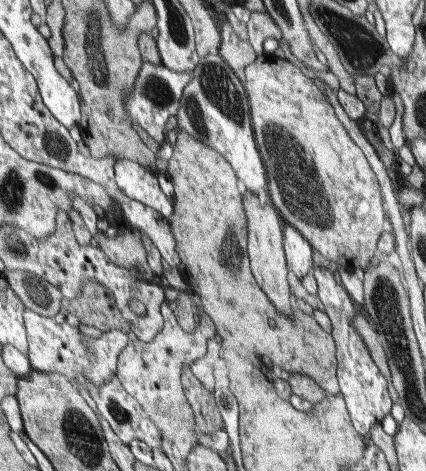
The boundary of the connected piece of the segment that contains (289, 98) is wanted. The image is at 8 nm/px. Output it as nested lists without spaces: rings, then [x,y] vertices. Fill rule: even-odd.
[[[262,52],[246,67],[244,84],[251,99],[256,144],[260,144],[260,156],[264,156],[267,165],[268,188],[274,206],[280,209],[285,222],[292,224],[324,258],[350,270],[365,269],[378,251],[386,218],[378,180],[363,150],[350,138],[320,88],[287,59]]]

